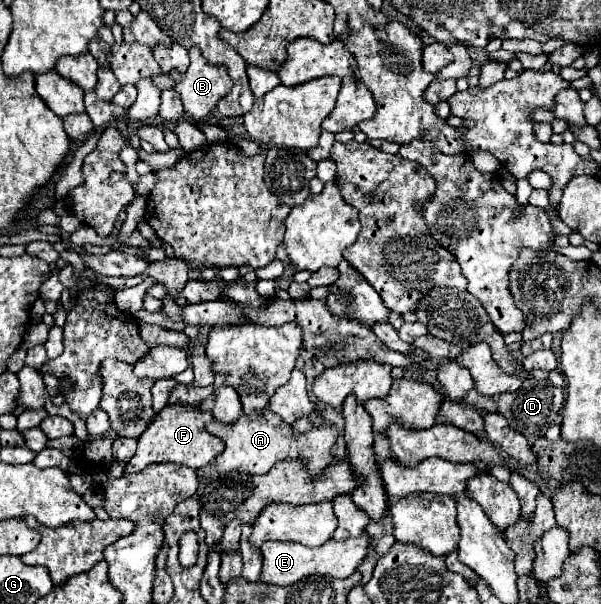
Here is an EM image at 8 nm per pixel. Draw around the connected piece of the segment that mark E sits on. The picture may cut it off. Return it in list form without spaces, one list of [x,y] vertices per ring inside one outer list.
[[[367,532],[359,534],[357,538],[347,538],[347,540],[333,540],[331,538],[317,548],[309,548],[309,546],[299,544],[299,542],[265,542],[261,548],[261,556],[263,556],[261,580],[267,584],[291,586],[291,584],[299,582],[301,578],[307,578],[313,574],[347,578],[365,560],[369,546],[371,546],[371,536]]]

